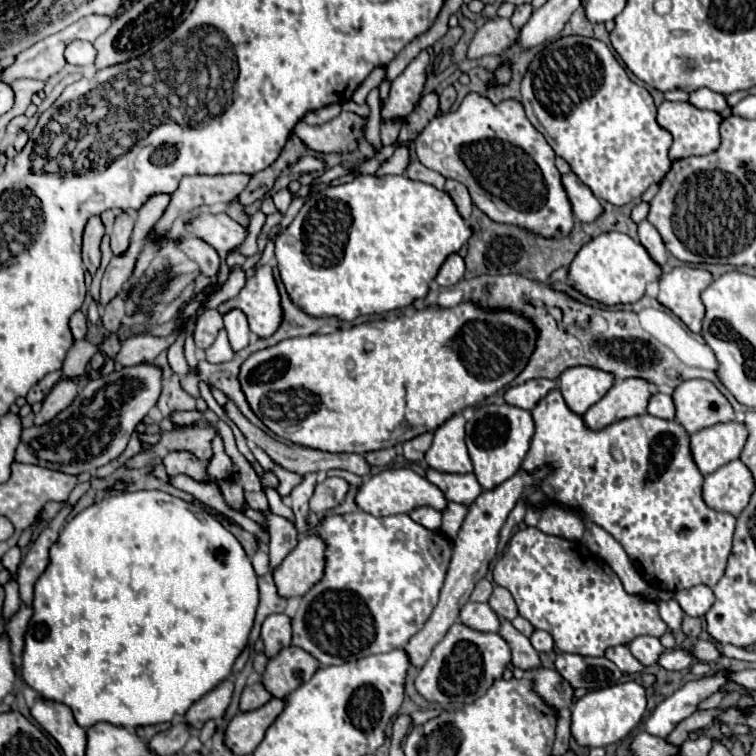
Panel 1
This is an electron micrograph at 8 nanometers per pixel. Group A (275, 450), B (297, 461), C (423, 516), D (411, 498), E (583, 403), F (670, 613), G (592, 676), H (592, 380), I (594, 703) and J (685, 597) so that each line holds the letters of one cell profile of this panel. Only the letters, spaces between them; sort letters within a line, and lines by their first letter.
A B
C
D
E H
F
G
I
J

